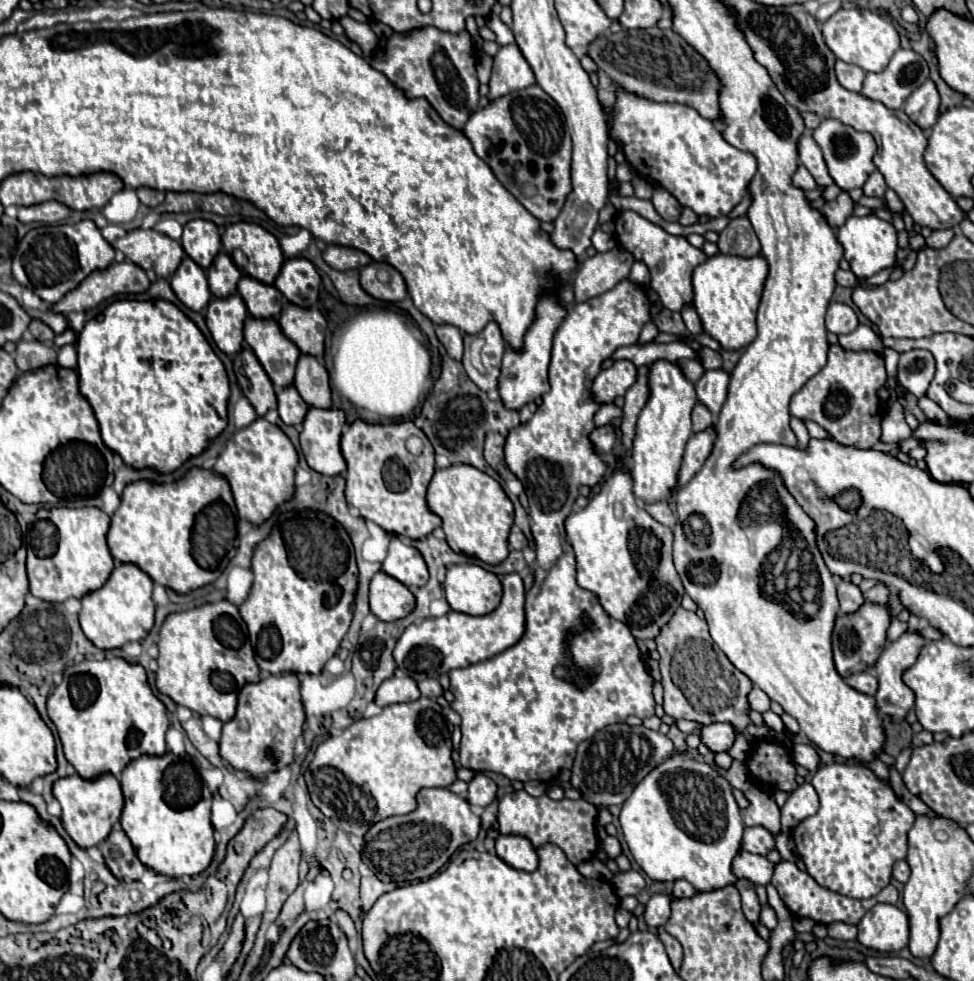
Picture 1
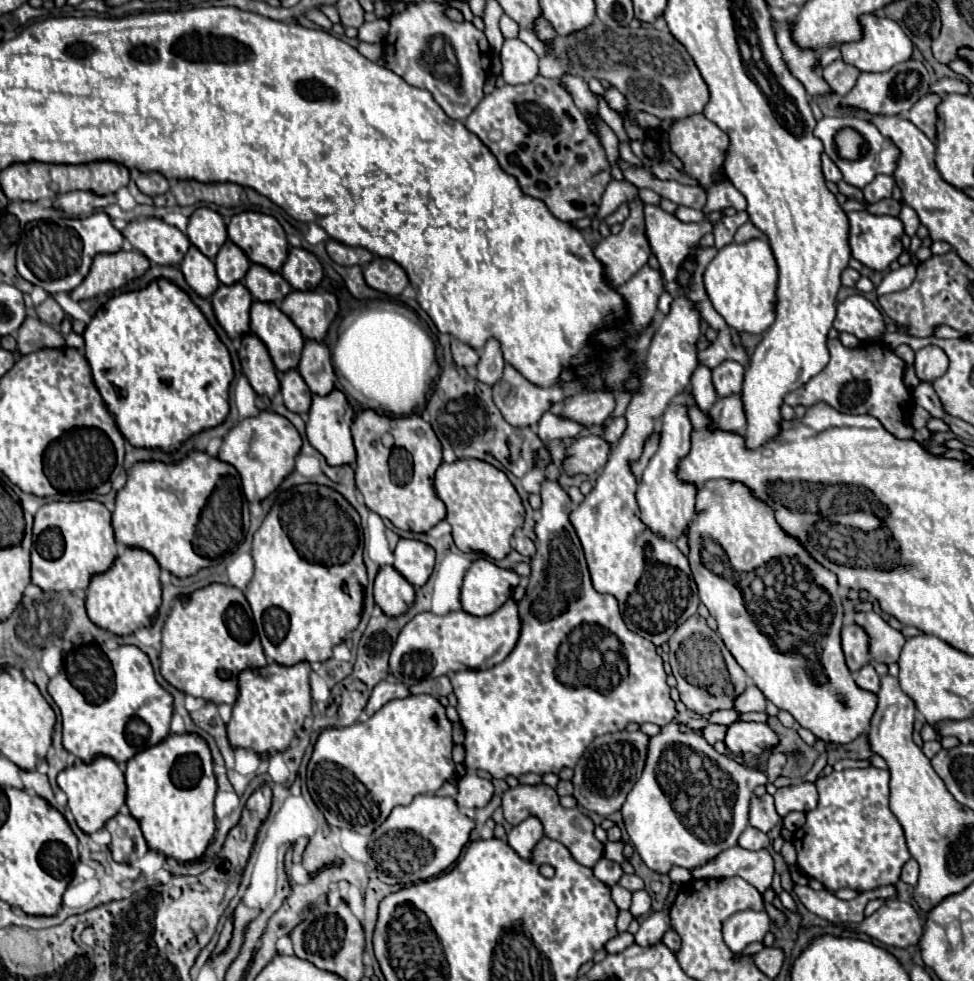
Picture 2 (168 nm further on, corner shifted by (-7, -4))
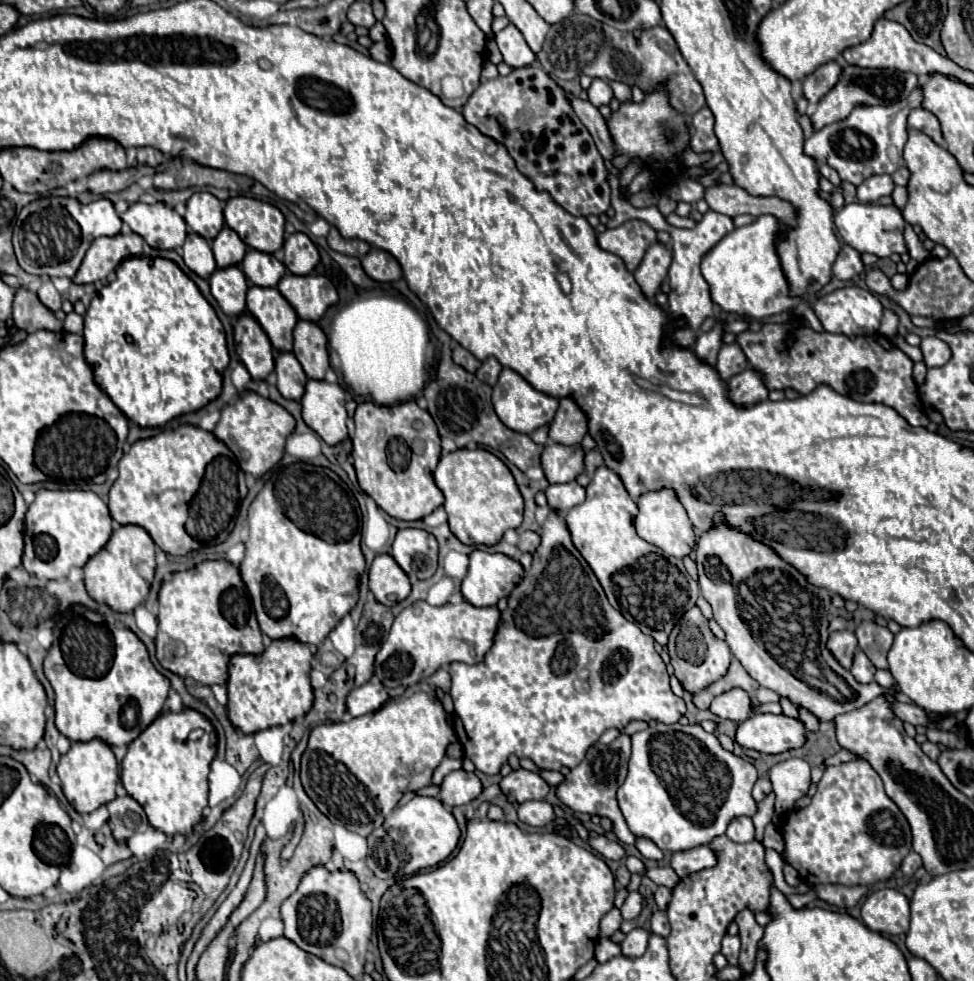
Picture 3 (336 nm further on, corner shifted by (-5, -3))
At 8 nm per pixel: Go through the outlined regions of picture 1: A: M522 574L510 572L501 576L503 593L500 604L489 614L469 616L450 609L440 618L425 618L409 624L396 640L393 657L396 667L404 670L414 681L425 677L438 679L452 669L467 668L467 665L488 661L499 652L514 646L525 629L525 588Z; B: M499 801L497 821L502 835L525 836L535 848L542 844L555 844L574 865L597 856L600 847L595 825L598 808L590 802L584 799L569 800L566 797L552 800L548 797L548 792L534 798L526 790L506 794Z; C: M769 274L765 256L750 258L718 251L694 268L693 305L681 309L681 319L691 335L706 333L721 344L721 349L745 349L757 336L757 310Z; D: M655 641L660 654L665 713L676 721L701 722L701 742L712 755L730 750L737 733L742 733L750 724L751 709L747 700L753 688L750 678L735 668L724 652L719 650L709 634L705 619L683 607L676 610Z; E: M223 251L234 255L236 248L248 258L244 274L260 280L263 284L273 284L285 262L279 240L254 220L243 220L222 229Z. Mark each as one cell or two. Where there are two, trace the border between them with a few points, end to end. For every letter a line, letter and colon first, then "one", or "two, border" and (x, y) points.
A: one
B: one
C: two, border (693, 305), (699, 319), (705, 332)
D: two, border (703, 725), (713, 722), (729, 722), (737, 732)
E: one

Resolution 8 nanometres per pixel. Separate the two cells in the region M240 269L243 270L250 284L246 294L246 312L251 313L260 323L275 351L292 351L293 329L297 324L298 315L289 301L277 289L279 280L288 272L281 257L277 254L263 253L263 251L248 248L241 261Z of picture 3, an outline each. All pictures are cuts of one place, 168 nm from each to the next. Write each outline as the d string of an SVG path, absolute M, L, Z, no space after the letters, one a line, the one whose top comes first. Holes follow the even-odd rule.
M251 248L243 256L240 269L245 273L249 284L258 287L277 287L281 277L288 272L279 255Z
M250 284L246 294L246 312L260 323L275 351L292 351L293 329L298 315L277 287Z

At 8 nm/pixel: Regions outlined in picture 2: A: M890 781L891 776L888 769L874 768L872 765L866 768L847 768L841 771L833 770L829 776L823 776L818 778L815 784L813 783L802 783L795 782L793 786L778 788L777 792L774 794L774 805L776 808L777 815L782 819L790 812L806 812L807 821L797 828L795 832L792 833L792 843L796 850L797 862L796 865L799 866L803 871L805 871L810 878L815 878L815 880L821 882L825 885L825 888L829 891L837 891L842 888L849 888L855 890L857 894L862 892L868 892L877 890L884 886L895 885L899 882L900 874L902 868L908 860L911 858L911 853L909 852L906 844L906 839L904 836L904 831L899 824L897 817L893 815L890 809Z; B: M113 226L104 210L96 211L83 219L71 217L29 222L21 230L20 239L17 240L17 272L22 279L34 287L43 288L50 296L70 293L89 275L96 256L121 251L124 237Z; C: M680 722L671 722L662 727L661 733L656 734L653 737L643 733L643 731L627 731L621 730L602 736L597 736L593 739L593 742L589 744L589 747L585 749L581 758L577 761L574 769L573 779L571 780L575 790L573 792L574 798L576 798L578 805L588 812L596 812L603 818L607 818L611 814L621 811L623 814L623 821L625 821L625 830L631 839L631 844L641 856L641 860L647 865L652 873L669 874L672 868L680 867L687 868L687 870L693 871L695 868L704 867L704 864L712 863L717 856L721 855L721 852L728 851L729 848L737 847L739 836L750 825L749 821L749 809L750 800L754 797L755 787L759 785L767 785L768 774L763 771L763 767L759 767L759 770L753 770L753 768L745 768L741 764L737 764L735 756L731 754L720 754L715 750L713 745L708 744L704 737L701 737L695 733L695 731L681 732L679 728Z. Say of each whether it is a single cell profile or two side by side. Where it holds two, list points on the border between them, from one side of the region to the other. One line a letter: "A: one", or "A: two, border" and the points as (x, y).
A: two, border (815, 784), (818, 801), (816, 807), (807, 813)
B: one
C: two, border (650, 737), (643, 771), (628, 792), (620, 809)

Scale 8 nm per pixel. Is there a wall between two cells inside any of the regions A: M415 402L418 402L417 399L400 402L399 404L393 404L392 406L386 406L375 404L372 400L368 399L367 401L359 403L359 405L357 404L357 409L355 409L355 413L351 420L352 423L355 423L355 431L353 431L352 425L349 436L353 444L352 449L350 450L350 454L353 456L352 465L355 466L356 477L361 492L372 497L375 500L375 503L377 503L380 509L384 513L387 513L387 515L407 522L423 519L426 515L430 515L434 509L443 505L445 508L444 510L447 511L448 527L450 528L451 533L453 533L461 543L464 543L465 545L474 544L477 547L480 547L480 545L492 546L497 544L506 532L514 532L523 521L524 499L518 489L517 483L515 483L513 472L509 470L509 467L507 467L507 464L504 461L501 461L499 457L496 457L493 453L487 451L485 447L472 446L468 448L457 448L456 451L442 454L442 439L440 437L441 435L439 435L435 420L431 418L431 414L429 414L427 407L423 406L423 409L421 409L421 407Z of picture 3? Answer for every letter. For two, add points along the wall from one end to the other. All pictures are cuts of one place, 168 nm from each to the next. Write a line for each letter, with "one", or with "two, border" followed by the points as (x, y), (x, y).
A: two, border (442, 454), (432, 471), (432, 477), (442, 493), (443, 504)

